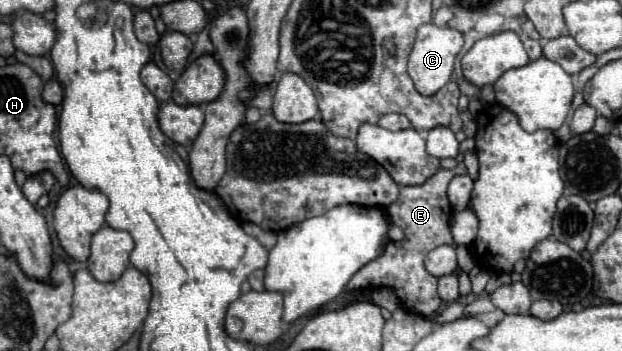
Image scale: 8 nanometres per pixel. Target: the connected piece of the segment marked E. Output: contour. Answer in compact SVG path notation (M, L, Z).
M459 163L455 169L439 169L439 173L435 173L435 177L431 177L423 185L401 187L399 199L387 207L387 213L391 223L403 229L405 239L389 241L385 245L385 251L377 259L369 261L363 269L359 269L359 273L355 273L355 277L351 277L347 289L389 287L399 297L403 309L423 317L435 315L441 307L441 297L437 293L437 279L431 277L431 273L427 273L423 259L431 249L439 247L441 243L449 243L449 245L453 243L453 237L449 231L449 219L453 209L447 199L447 185L453 177L465 175L465 173L467 173L465 163Z

